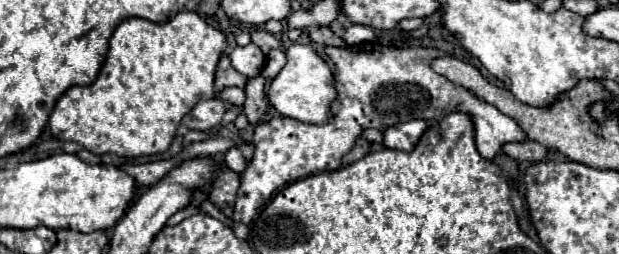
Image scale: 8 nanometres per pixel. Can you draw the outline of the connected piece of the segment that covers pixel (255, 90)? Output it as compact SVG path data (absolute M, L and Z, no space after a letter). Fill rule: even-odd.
M254 77L246 85L246 101L244 101L244 115L248 117L250 125L256 125L262 115L266 113L266 93L264 93L264 77Z

